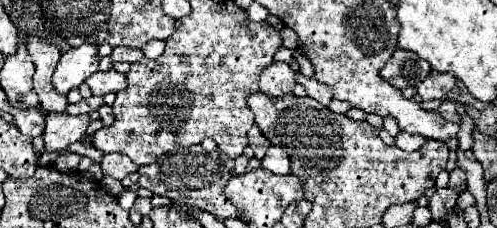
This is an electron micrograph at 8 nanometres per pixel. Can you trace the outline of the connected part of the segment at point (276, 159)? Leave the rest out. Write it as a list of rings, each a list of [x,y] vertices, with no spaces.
[[[269,146],[265,158],[261,160],[261,168],[273,174],[289,174],[289,156],[279,146]]]

